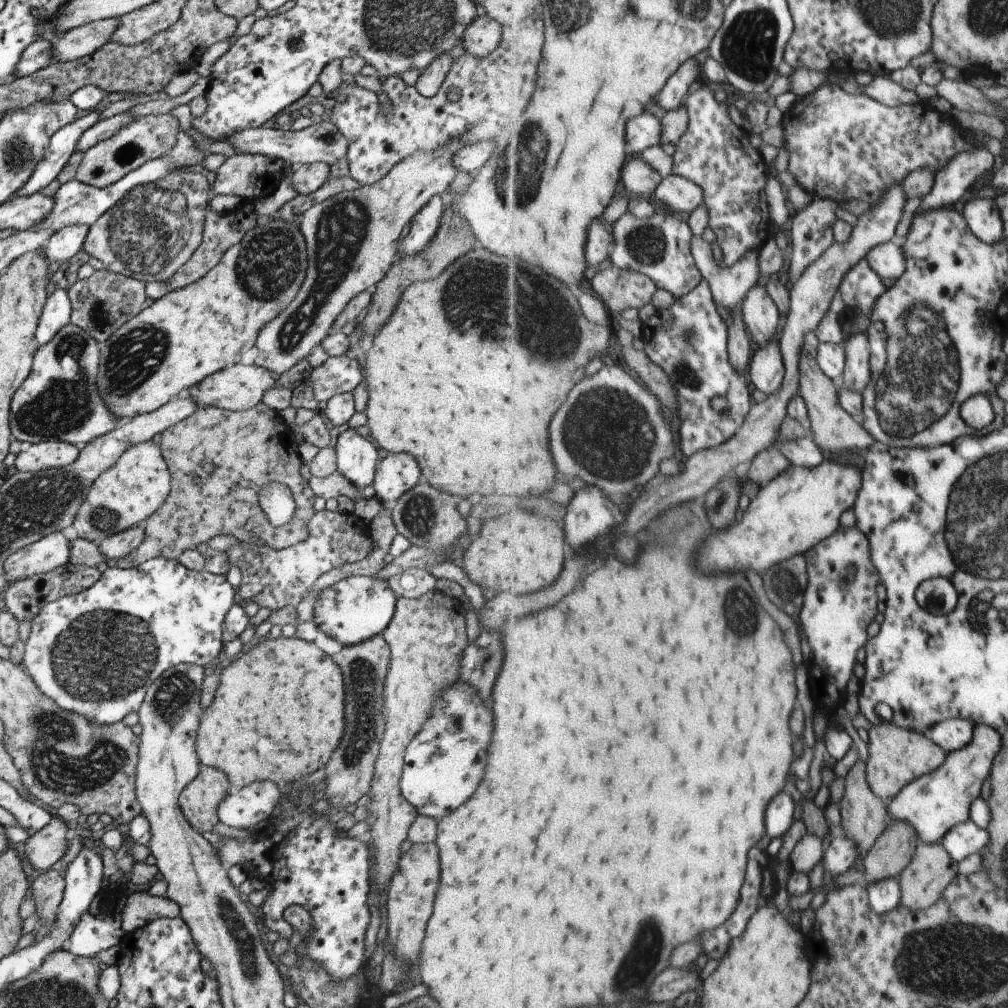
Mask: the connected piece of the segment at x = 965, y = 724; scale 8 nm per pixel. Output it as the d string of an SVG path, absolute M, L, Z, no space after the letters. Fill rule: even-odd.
M963 717L947 719L931 728L928 735L949 754L966 747L974 739L974 725L972 720L969 722Z

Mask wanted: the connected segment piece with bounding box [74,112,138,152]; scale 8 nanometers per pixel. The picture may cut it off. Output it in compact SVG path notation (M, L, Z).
M119 113L106 119L97 121L94 125L91 125L87 130L80 134L79 140L77 141L76 148L74 151L85 152L89 147L92 147L98 142L107 140L110 136L118 133L130 125L134 120L133 117L129 116L128 113Z

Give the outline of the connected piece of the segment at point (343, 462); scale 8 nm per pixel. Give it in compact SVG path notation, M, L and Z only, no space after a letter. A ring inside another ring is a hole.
M355 428L334 434L336 471L353 483L357 490L372 484L376 462L381 455L373 442L365 440Z

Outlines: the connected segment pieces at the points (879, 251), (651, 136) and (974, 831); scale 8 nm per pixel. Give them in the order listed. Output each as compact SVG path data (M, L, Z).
M897 239L872 248L867 253L866 259L869 261L871 268L874 268L881 278L896 281L906 271L904 250Z
M643 114L631 120L631 124L627 124L627 140L629 140L627 148L631 148L631 156L638 156L649 146L657 144L661 146L662 132L662 119L653 114Z
M969 820L958 824L945 836L943 844L951 854L952 859L961 862L968 856L981 853L991 842L991 836L987 830L979 828L977 824Z

